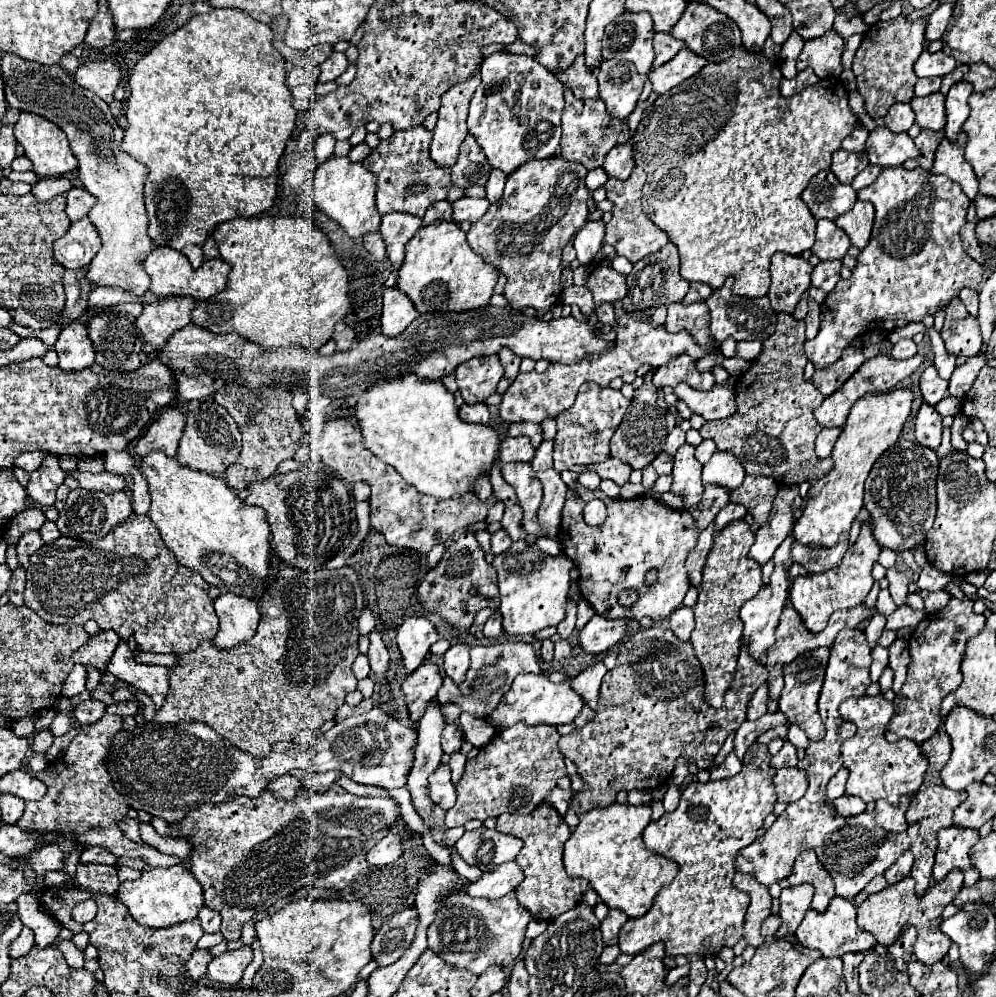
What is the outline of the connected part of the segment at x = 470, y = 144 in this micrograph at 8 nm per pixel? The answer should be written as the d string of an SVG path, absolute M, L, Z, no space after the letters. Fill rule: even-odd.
M472 134L466 136L460 148L458 162L452 168L452 182L460 188L470 186L484 186L490 176L490 164L484 152L480 150L478 142L472 138Z

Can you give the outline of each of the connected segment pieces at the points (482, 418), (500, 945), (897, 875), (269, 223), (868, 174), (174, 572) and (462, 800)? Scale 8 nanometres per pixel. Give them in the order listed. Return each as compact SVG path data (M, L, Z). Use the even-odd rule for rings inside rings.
M482 402L462 404L458 410L458 416L470 424L488 424L488 406Z
M516 892L506 894L502 900L452 894L448 902L440 906L436 920L428 928L428 948L440 954L448 964L482 974L492 964L508 966L518 960L530 920L532 914L520 906Z
M906 850L906 852L884 872L886 882L888 882L888 884L896 884L896 882L900 882L902 878L906 878L906 876L910 874L910 870L912 870L912 862L914 862L914 856L912 856L910 850Z
M260 216L260 218L240 218L218 224L212 232L222 260L232 266L228 276L228 288L198 306L192 312L192 322L204 326L214 334L236 332L264 348L288 348L304 346L320 350L334 334L336 322L340 322L350 310L348 298L348 274L328 242L326 234L320 232L306 218L282 218L282 216Z
M868 166L868 168L864 168L856 178L854 178L854 182L852 182L852 188L858 192L858 190L862 190L862 188L866 188L866 186L870 186L876 178L878 178L878 174L882 172L882 168L880 166Z
M132 514L128 518L128 522L112 528L104 538L96 540L96 542L80 542L80 540L74 540L74 538L68 538L68 536L60 536L58 540L50 542L50 544L44 544L38 552L32 554L30 558L30 568L26 570L26 592L24 592L24 604L28 608L32 608L42 620L50 622L50 624L84 624L88 620L96 620L100 624L102 630L114 630L116 634L120 634L122 640L128 640L130 636L136 638L138 646L142 652L162 652L162 654L170 654L170 652L188 652L188 650L196 650L198 644L202 640L212 640L214 634L218 632L218 616L214 612L214 606L212 606L212 598L208 596L208 582L202 580L200 574L192 572L190 568L182 566L176 562L174 554L164 546L162 538L160 538L160 532L158 528L154 526L154 522L148 518L148 516L138 516L138 514Z
M520 722L520 724L514 724L510 728L496 732L492 742L486 744L484 748L480 748L480 752L466 762L466 772L464 772L460 784L456 786L456 794L458 794L456 804L446 812L446 826L448 828L464 826L472 818L478 818L484 822L486 818L500 816L504 812L508 812L508 814L532 812L546 798L546 794L552 788L556 788L556 780L566 774L564 756L558 750L558 740L560 740L558 730L554 726L544 726L544 724L530 728Z

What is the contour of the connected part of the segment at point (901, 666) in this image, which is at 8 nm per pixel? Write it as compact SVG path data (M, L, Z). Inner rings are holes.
M900 638L890 646L890 668L894 670L894 686L892 690L898 694L904 680L906 680L906 670L910 664L910 654L908 654L908 640Z

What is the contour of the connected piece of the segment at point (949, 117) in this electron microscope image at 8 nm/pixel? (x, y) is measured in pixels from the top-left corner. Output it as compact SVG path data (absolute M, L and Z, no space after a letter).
M964 80L956 82L950 88L950 92L946 94L946 128L944 128L944 132L950 142L956 142L956 136L970 114L970 106L968 106L970 94L972 94L972 86L968 86L968 82L964 82Z

